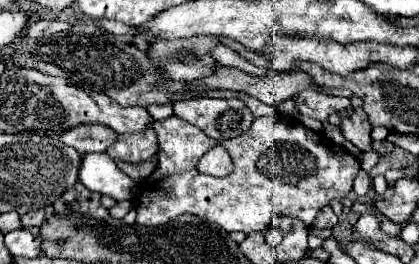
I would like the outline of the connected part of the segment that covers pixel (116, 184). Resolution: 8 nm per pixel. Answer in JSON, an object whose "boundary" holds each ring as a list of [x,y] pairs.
{"boundary":[[[84,153],[78,181],[92,191],[114,197],[116,201],[130,201],[136,195],[136,183],[122,173],[106,153]]]}

